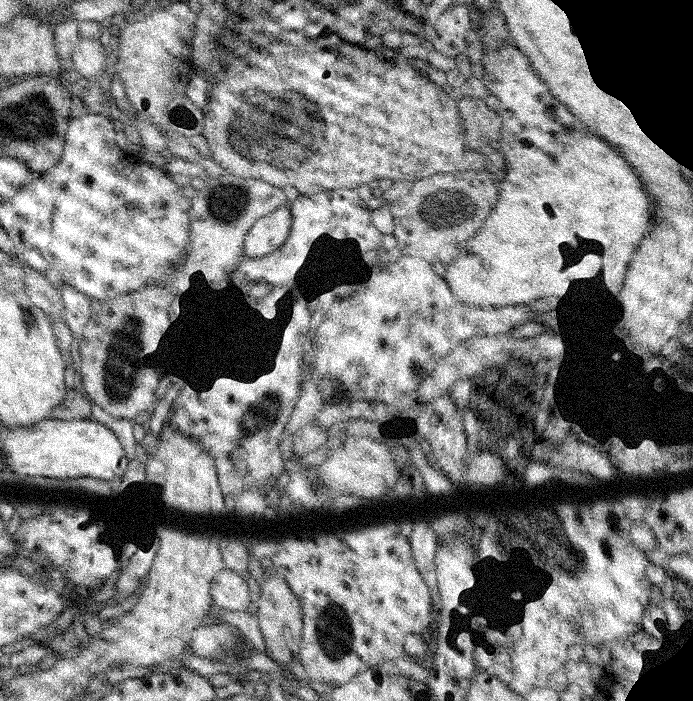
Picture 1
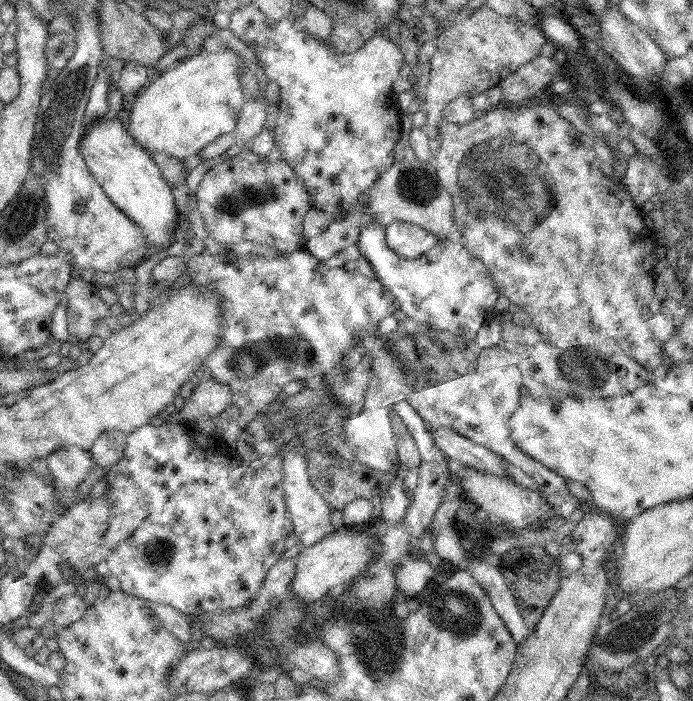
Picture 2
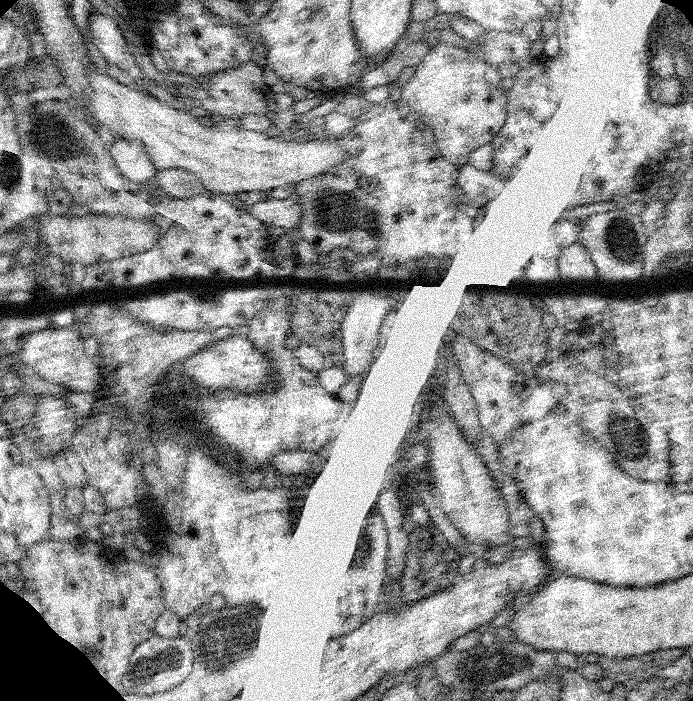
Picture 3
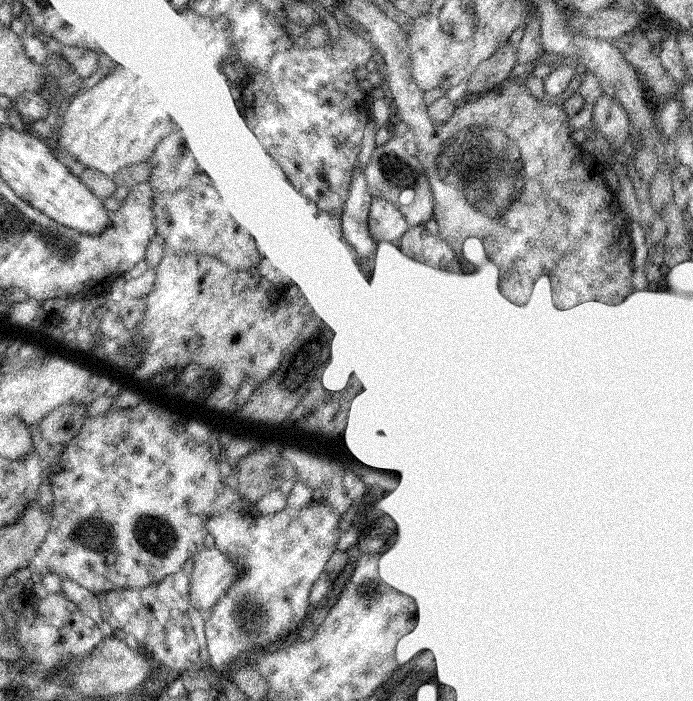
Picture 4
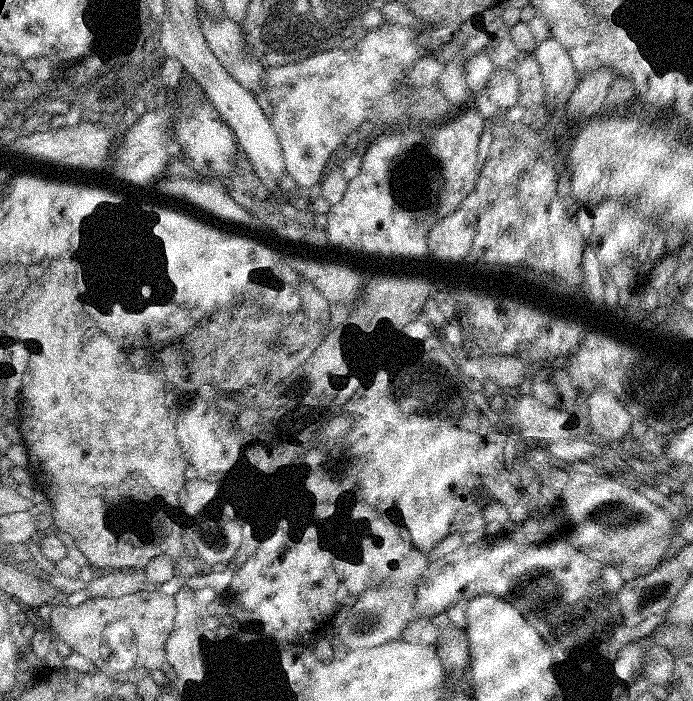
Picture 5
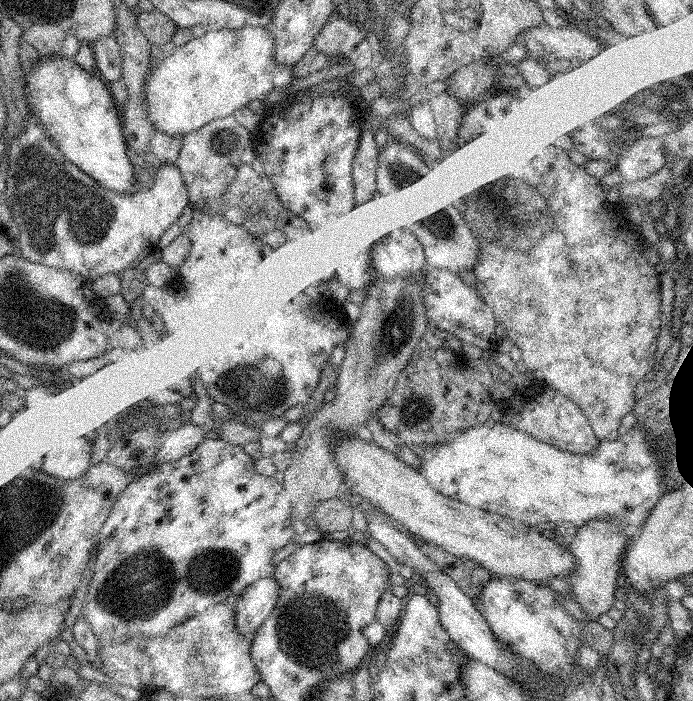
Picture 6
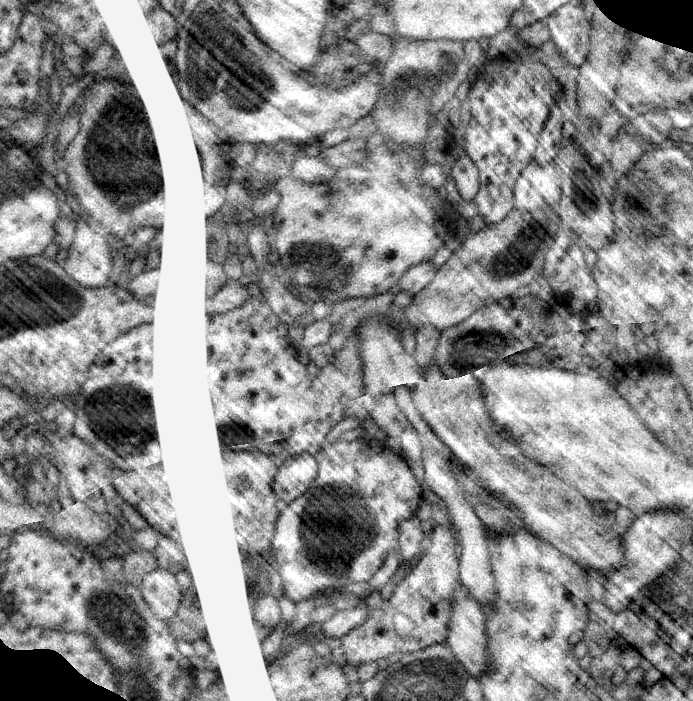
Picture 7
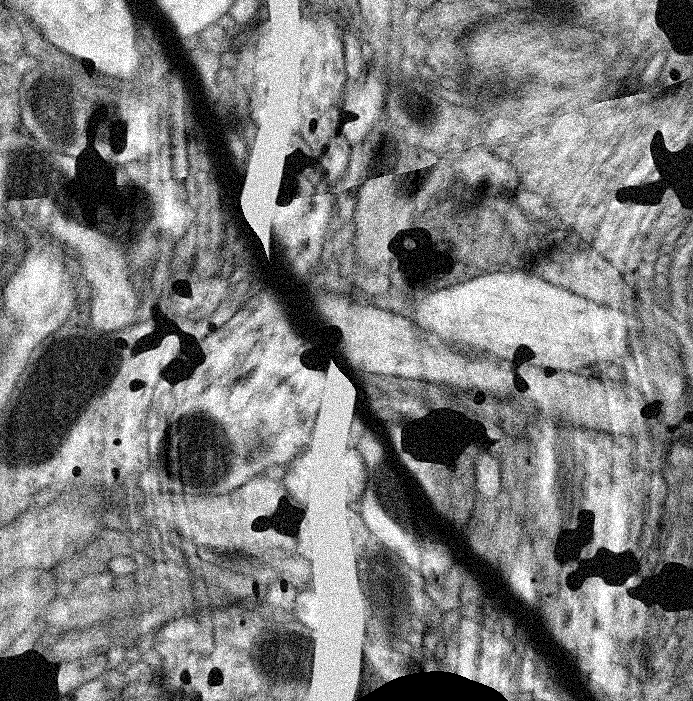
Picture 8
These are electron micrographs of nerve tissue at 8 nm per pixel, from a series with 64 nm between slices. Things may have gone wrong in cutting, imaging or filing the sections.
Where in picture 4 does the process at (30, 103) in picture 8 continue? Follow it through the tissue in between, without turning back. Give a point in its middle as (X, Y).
(35, 253)

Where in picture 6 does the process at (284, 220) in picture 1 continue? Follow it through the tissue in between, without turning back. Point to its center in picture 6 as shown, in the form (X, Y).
(399, 252)

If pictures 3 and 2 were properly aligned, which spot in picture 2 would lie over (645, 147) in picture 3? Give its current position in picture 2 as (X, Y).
(368, 101)

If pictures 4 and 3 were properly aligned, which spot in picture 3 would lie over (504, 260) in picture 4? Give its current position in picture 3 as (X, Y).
(649, 321)

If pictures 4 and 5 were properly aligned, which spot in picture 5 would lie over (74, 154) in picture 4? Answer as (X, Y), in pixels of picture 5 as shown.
(449, 672)

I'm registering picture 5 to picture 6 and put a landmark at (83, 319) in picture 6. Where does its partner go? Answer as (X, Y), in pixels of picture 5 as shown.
(579, 507)

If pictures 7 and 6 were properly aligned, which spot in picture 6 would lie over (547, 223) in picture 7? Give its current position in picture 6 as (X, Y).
(418, 272)

